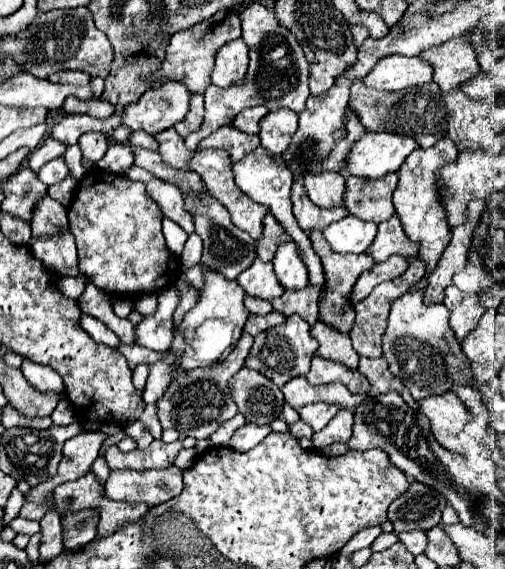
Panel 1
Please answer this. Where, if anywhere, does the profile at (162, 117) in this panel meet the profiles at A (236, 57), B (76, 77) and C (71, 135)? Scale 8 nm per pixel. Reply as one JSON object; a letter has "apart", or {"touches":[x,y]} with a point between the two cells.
{"A":"apart","B":"apart","C":{"touches":[122,116]}}

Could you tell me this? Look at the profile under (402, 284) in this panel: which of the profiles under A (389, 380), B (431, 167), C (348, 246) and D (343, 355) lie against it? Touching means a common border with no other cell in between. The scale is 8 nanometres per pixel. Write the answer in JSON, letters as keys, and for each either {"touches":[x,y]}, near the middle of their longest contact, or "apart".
{"A":{"touches":[370,357]},"B":{"touches":[424,270]},"C":"apart","D":{"touches":[352,346]}}

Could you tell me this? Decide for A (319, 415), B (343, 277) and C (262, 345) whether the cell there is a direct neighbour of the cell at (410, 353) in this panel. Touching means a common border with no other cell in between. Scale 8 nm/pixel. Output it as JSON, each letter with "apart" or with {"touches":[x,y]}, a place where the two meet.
{"A":"apart","B":"apart","C":"apart"}

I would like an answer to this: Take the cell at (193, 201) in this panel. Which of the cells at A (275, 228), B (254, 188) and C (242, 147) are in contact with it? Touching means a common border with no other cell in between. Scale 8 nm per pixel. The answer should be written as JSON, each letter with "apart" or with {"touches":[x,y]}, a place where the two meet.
{"A":{"touches":[255,249]},"B":"apart","C":"apart"}

